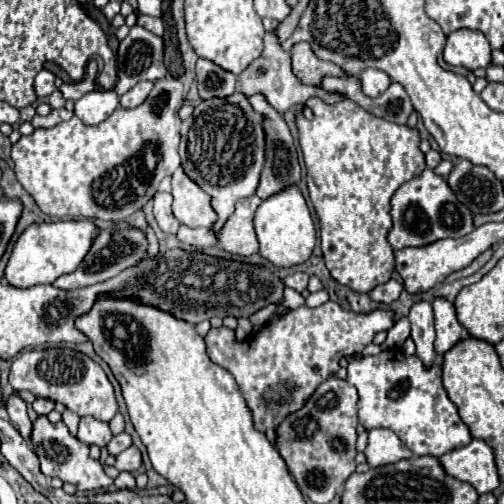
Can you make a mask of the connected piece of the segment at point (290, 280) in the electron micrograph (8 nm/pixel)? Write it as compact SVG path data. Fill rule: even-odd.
M296 272L296 274L288 276L288 278L284 280L284 284L286 284L288 288L294 288L296 292L302 292L302 290L306 290L306 286L308 286L308 274L306 274L306 272Z

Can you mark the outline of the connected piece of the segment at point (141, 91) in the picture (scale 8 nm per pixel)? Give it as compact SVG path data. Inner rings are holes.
M138 82L130 92L120 96L120 106L122 108L136 108L136 106L140 106L146 100L146 96L150 94L152 86L154 86L152 82Z

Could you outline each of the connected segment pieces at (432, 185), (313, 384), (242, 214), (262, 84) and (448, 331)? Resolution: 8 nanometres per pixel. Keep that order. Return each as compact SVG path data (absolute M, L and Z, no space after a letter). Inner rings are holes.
M426 168L418 178L412 178L404 186L400 186L400 190L394 194L392 220L394 226L388 234L388 242L394 250L408 246L426 246L442 238L460 238L474 230L470 210L462 202L458 202L446 180L436 176L430 168Z
M326 302L318 308L300 306L290 310L284 318L272 322L258 336L250 336L244 342L236 342L234 332L226 326L210 328L206 344L212 362L220 364L236 378L252 410L254 426L260 432L274 432L290 412L300 410L312 392L338 370L340 358L346 354L360 354L378 332L390 330L392 326L392 310L378 308L368 314L356 314L340 308L336 302Z
M254 194L250 198L238 200L232 216L220 230L220 246L230 254L250 256L258 252L258 240L254 234L254 212L260 206L260 198Z
M266 34L264 36L264 52L262 52L262 56L256 58L250 66L246 66L244 72L240 72L240 76L238 76L238 92L242 92L246 98L250 98L252 94L262 94L266 98L266 102L270 106L274 106L276 110L280 110L280 112L286 112L286 110L292 110L292 108L300 106L310 96L320 96L324 102L330 102L330 104L340 100L338 94L328 94L322 88L300 84L300 80L292 74L290 54L280 48L280 44L278 44L274 34Z
M434 298L432 302L434 308L434 318L436 318L436 342L434 350L436 354L446 354L456 342L464 338L464 330L460 322L456 320L456 310L454 304L442 298Z

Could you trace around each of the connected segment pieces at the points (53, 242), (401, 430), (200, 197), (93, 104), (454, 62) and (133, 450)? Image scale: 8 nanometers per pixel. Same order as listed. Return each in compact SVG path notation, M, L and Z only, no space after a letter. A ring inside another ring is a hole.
M62 220L52 224L32 224L20 234L8 260L4 278L8 280L8 284L18 288L52 284L56 278L70 274L80 266L80 262L84 260L92 246L92 238L96 236L96 232L98 228L92 220Z
M384 350L378 356L354 358L348 360L348 382L358 390L358 418L366 430L372 428L388 428L398 434L398 438L416 454L416 456L442 456L446 452L458 450L472 440L468 426L462 422L456 404L448 398L442 386L442 366L434 362L432 366L424 366L416 356L404 356L402 350Z
M178 168L172 176L172 196L174 196L174 216L190 228L212 226L216 222L216 212L212 210L210 198L182 168Z
M92 90L74 104L74 114L88 126L104 122L118 108L118 96L114 90Z
M456 30L448 36L444 46L444 62L450 66L464 66L468 70L486 68L490 64L490 44L480 32Z
M130 446L128 450L124 450L124 452L120 452L120 454L116 456L116 468L118 468L118 470L134 472L134 470L138 470L140 466L142 466L142 454L140 454L140 450L138 450L136 446Z

